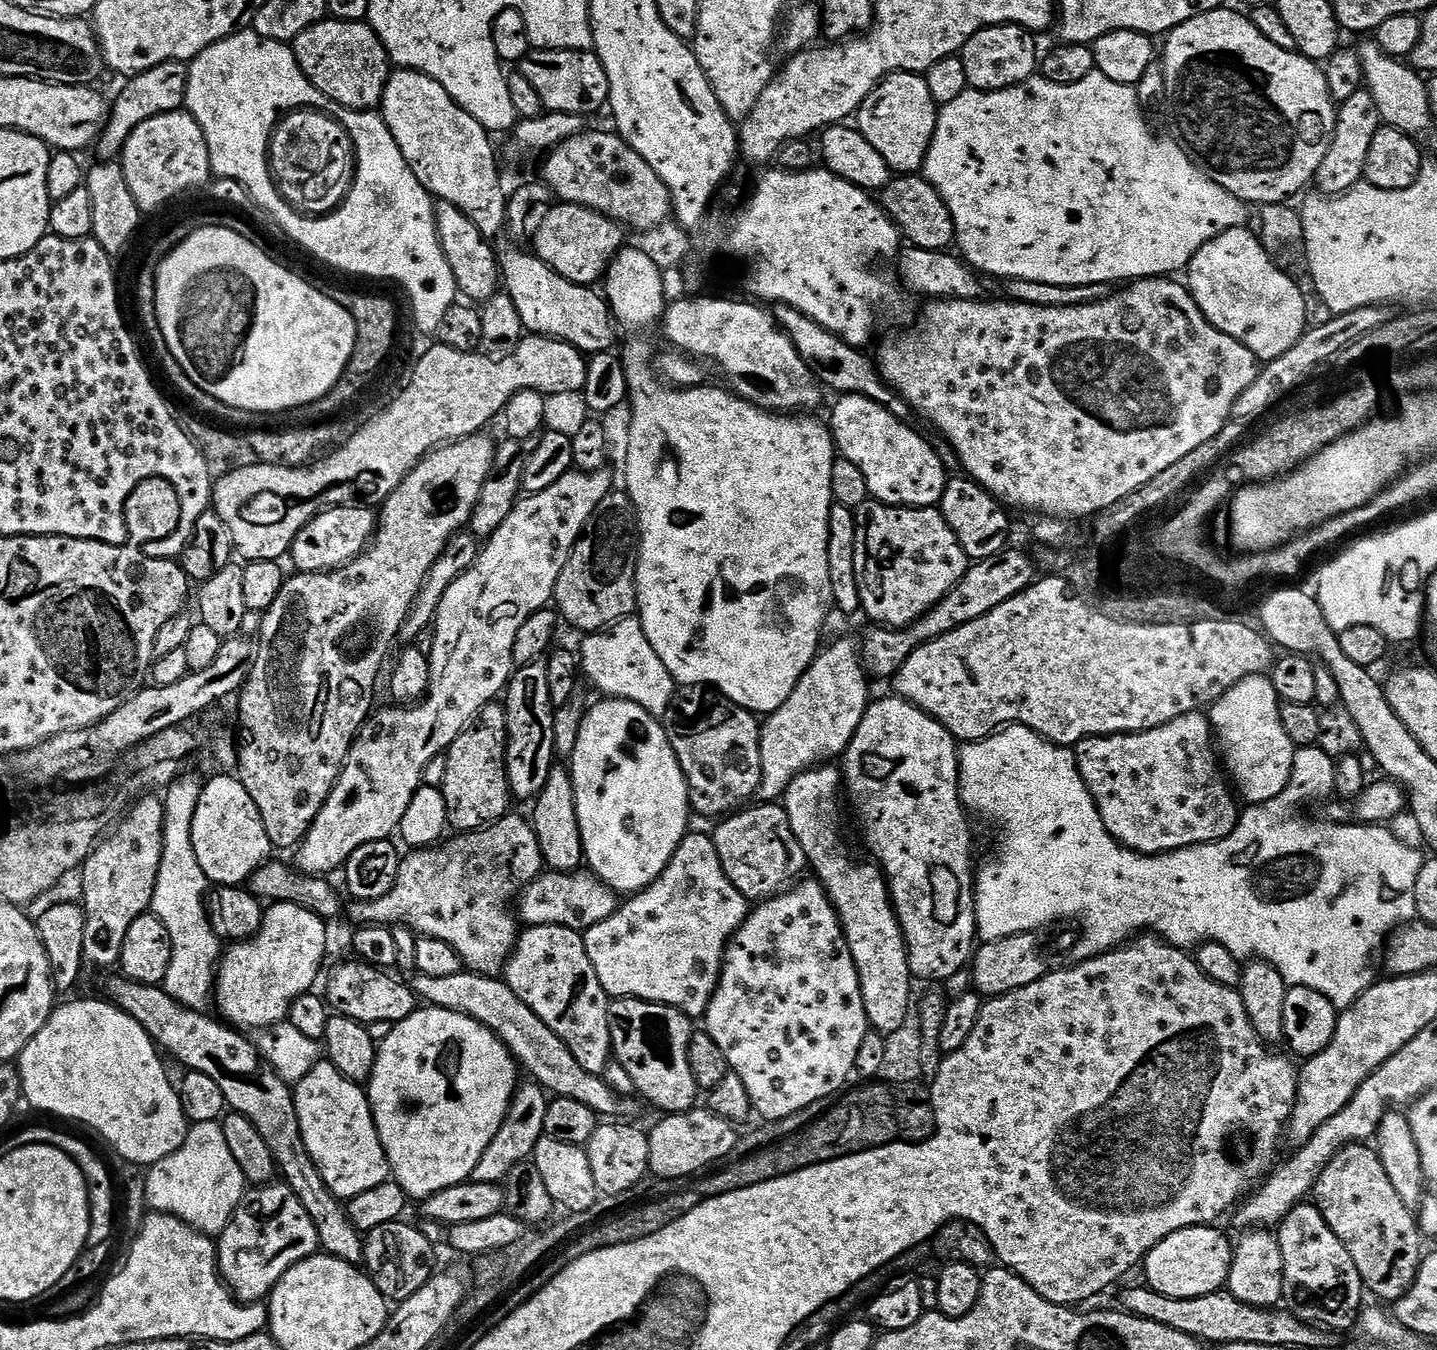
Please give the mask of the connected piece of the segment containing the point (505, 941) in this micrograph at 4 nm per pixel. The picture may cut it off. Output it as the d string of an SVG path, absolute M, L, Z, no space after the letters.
M515 814L503 816L486 828L477 828L474 832L462 832L453 837L453 840L445 839L435 846L409 851L401 859L398 878L392 889L377 900L357 900L349 903L346 916L348 912L349 918L356 926L404 925L412 929L417 937L438 938L460 955L461 965L467 971L478 972L481 976L499 977L516 946L518 935L518 927L516 928L518 920L510 905L520 889L525 888L535 876L545 871L544 855L540 853L538 838L531 823L525 817L523 820Z

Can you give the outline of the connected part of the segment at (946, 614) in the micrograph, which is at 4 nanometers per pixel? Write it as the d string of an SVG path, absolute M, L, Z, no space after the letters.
M1015 546L1003 548L998 554L990 554L990 558L985 560L975 561L969 567L967 574L925 616L920 617L907 628L876 626L871 629L873 631L871 675L895 677L896 671L904 665L906 658L910 658L915 648L921 648L926 642L958 626L966 626L966 622L990 614L990 610L1002 606L1002 602L1019 596L1027 590L1037 576L1038 565L1035 559Z

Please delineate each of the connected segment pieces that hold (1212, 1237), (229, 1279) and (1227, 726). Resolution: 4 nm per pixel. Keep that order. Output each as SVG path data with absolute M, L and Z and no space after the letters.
M1216 1226L1183 1228L1162 1238L1142 1261L1147 1287L1166 1294L1166 1298L1198 1298L1221 1291L1228 1282L1234 1244L1218 1229Z
M269 1182L247 1189L242 1202L232 1215L232 1221L219 1233L216 1244L216 1262L224 1283L232 1289L237 1300L241 1302L260 1302L271 1293L272 1287L279 1282L282 1274L290 1270L298 1262L308 1256L317 1255L320 1243L318 1230L314 1230L314 1222L310 1222L310 1214L306 1214L306 1206L298 1202L294 1190L290 1190L283 1182Z
M1261 674L1242 678L1242 682L1230 686L1230 690L1226 690L1226 694L1211 705L1214 744L1223 771L1230 777L1239 799L1245 805L1266 803L1278 798L1278 794L1282 794L1290 782L1297 747L1290 742L1282 726L1281 703L1271 679Z

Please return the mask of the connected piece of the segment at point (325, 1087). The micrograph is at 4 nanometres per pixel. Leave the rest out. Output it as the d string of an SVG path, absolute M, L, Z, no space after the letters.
M321 1062L314 1065L300 1083L295 1085L294 1095L302 1142L306 1142L306 1150L314 1166L318 1166L318 1174L322 1174L328 1189L341 1202L350 1201L362 1194L362 1190L370 1190L370 1186L378 1186L389 1179L388 1159L372 1117L368 1093L357 1081L343 1076L331 1062Z

